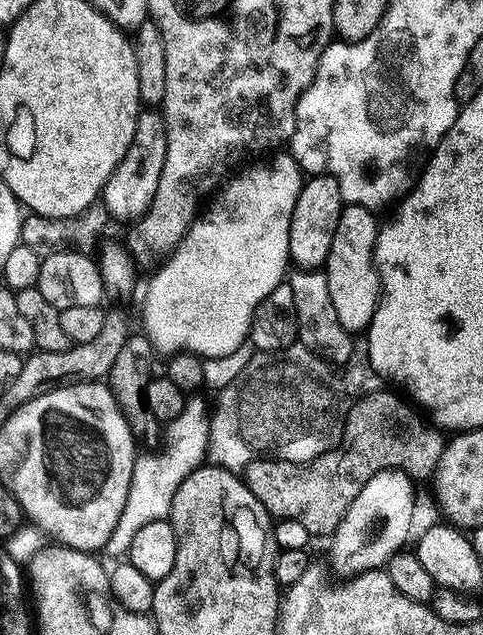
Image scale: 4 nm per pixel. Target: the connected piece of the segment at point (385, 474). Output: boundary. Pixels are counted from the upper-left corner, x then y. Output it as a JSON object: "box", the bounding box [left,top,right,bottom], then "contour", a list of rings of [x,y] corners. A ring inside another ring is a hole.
{"box":[330,467,414,579],"contour":[[[399,467],[382,469],[362,488],[360,495],[352,499],[352,507],[348,509],[344,519],[338,524],[338,530],[332,534],[334,541],[330,545],[330,565],[342,579],[357,577],[370,569],[382,569],[402,545],[410,537],[410,528],[414,525],[414,485],[409,473]]]}

